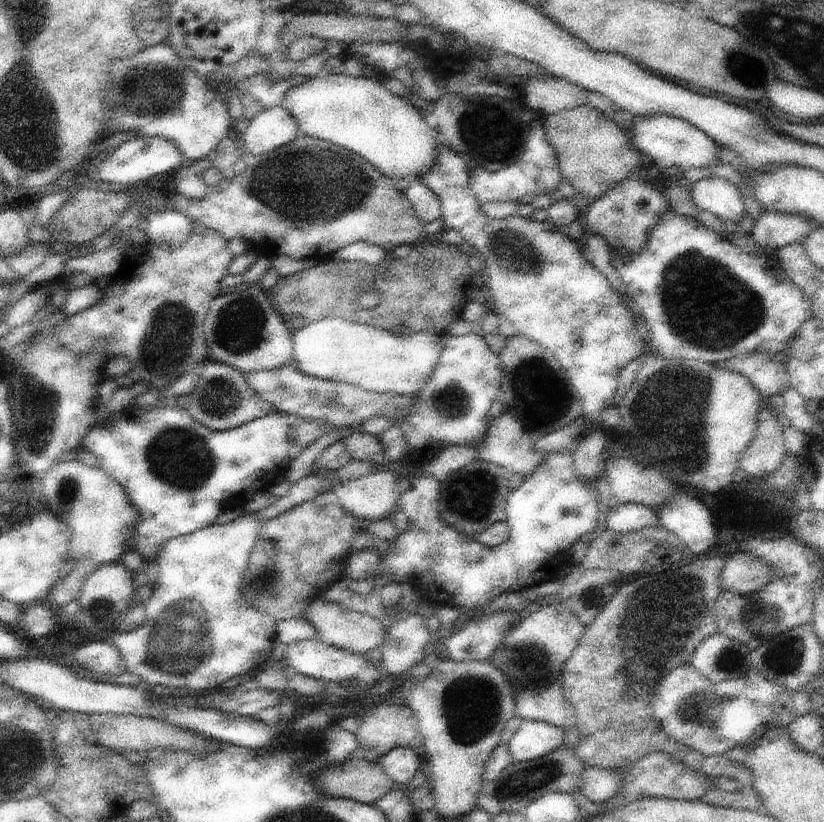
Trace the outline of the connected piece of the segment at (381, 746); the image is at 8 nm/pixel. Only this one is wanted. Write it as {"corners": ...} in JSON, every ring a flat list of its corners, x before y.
{"corners":[[406,704,380,705,370,714,363,716,363,723,358,732,355,733,358,744,364,746,371,757,381,758,393,748,404,747,419,749,424,747,424,738,420,734,419,720,412,708]]}

